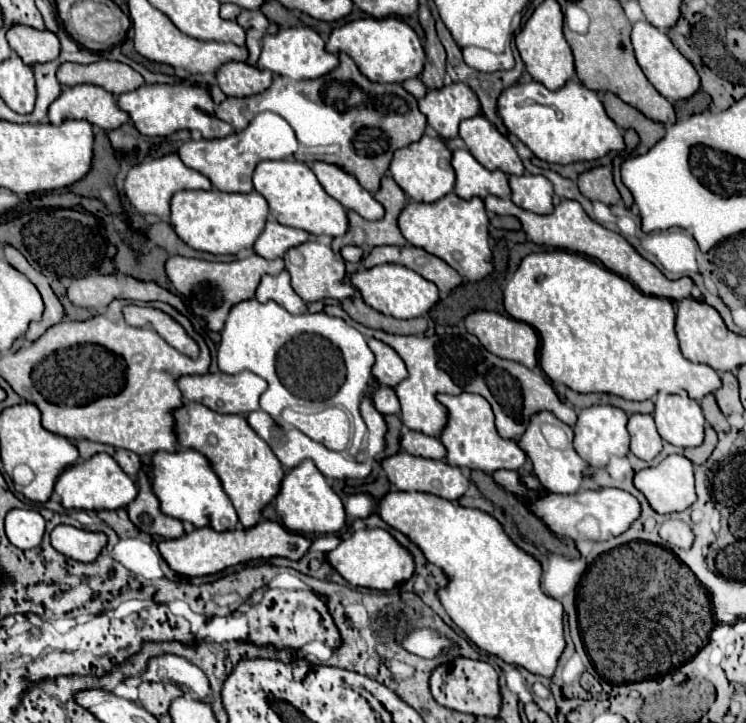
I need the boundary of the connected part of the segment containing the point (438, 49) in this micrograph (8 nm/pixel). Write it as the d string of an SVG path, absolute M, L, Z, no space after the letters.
M420 23L424 30L424 50L427 52L427 63L420 76L427 89L439 89L444 86L446 75L446 52L437 36L435 23Z

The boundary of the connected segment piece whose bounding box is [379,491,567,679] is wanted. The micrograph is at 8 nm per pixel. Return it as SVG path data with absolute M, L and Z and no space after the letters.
M391 491L385 495L379 515L389 527L405 533L413 543L417 543L429 563L445 571L449 583L445 589L439 589L439 601L455 625L481 651L497 655L505 663L519 665L529 673L543 675L547 679L553 677L559 657L567 645L563 635L563 605L541 591L541 563L531 553L517 547L493 515L481 509L461 507L459 503L451 503L437 495L407 491Z

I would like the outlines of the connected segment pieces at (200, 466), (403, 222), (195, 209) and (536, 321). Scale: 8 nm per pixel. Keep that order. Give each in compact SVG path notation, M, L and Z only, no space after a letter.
M193 449L185 451L159 451L153 455L153 491L161 501L161 511L179 521L189 521L195 527L213 527L215 531L233 531L239 527L235 507L223 491L221 479L217 477L209 459Z
M449 193L435 203L411 201L399 215L399 229L413 247L421 247L427 253L443 259L467 281L481 281L493 271L489 261L489 217L479 197L463 201L455 193Z
M179 191L171 199L171 225L175 233L193 249L213 255L237 255L253 247L267 221L267 201L257 191L223 193L211 191Z
M551 251L551 253L531 253L527 255L519 269L515 271L513 279L507 283L505 291L503 291L503 305L505 311L517 319L523 321L527 325L531 325L533 329L537 329L537 333L541 333L541 357L539 357L539 365L543 369L543 373L553 381L553 383L563 383L567 387L571 387L577 393L613 393L619 395L623 399L631 399L631 401L647 401L653 395L657 395L659 391L675 391L675 389L685 389L689 393L691 399L701 401L707 393L713 393L721 387L721 379L719 373L715 369L711 369L709 365L701 365L701 363L691 363L681 355L677 337L675 337L675 309L669 299L665 297L653 297L653 295L643 295L631 281L623 279L617 273L611 273L609 269L601 267L599 263L595 263L589 257L583 257L579 253L569 253L569 251Z

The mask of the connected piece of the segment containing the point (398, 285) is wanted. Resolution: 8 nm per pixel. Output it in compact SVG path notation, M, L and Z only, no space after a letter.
M387 263L387 265L377 265L371 269L363 269L355 275L351 275L351 285L361 293L363 301L371 305L373 309L397 317L397 319L413 319L425 315L437 301L439 301L439 289L435 283L427 281L413 269L407 269L403 265Z

